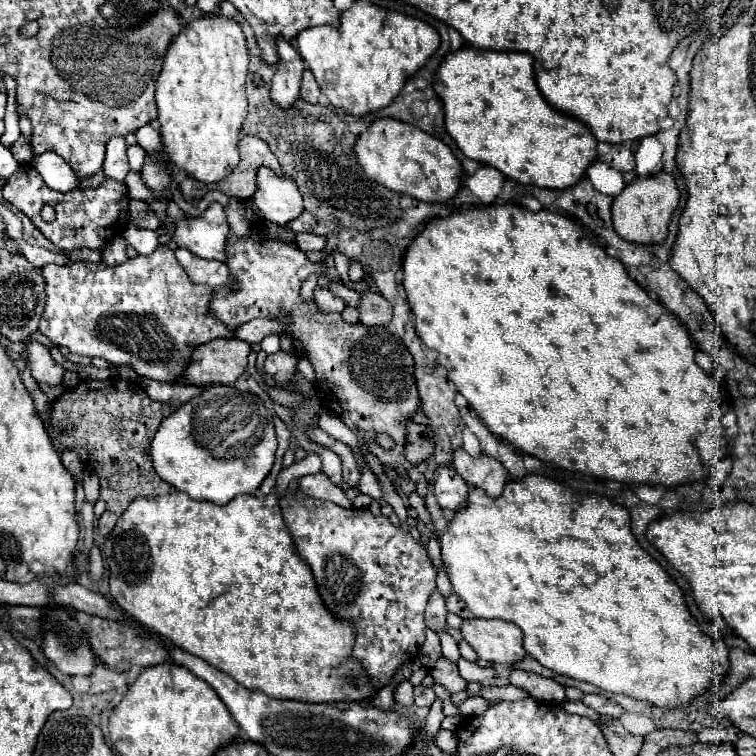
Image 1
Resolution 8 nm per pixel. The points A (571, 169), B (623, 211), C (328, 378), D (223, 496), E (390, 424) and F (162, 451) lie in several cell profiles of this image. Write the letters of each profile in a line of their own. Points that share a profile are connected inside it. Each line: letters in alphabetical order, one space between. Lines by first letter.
A
B
C E
D F

